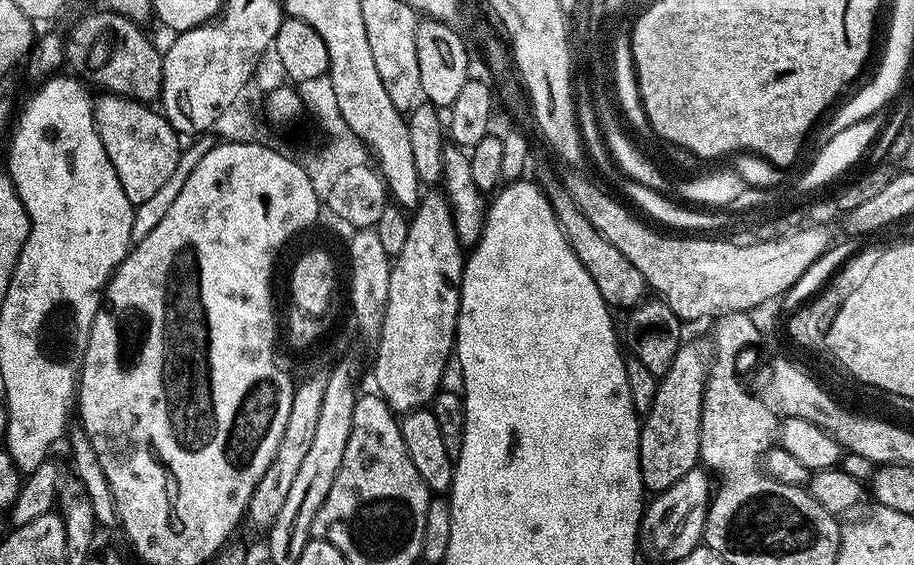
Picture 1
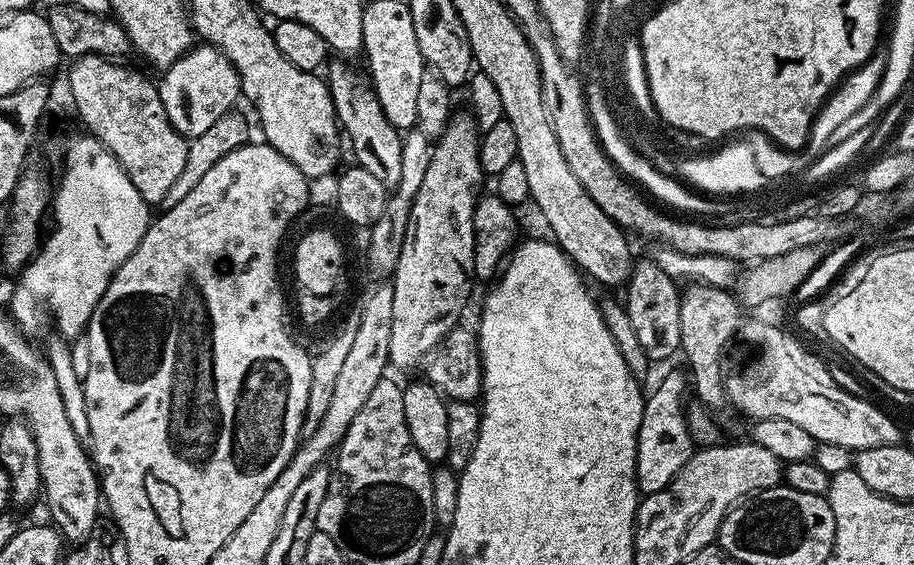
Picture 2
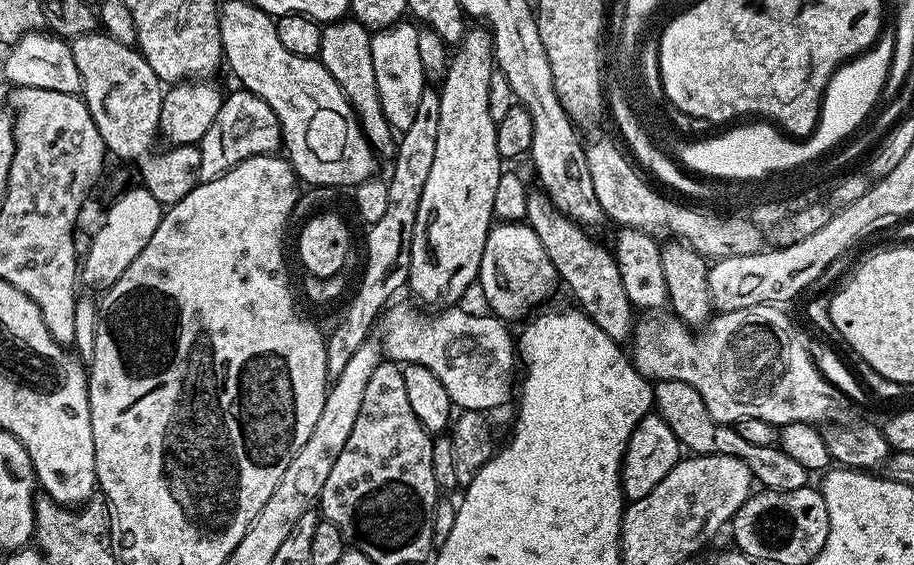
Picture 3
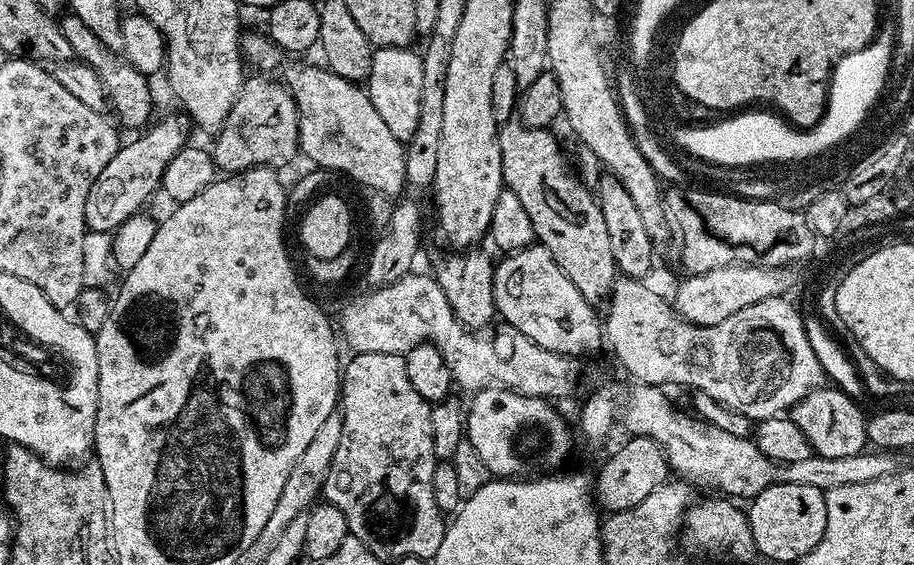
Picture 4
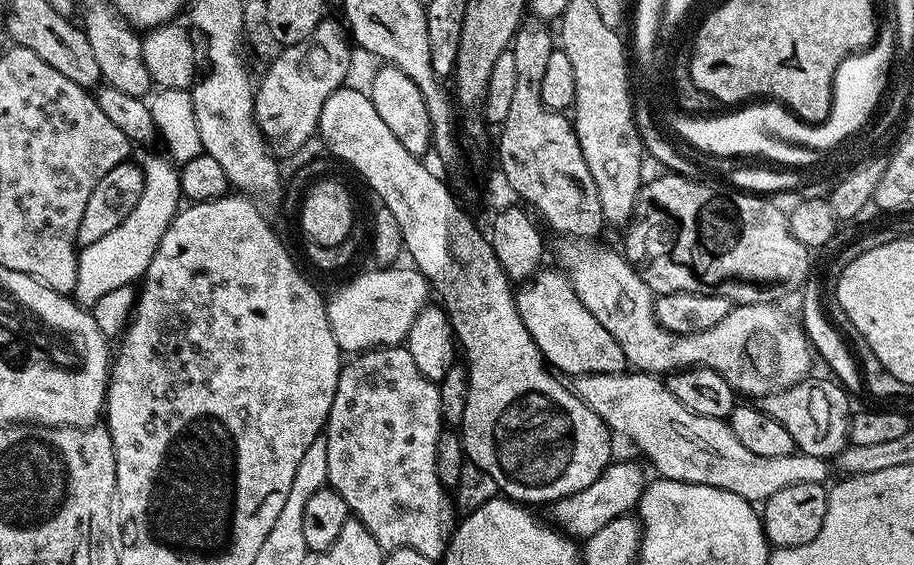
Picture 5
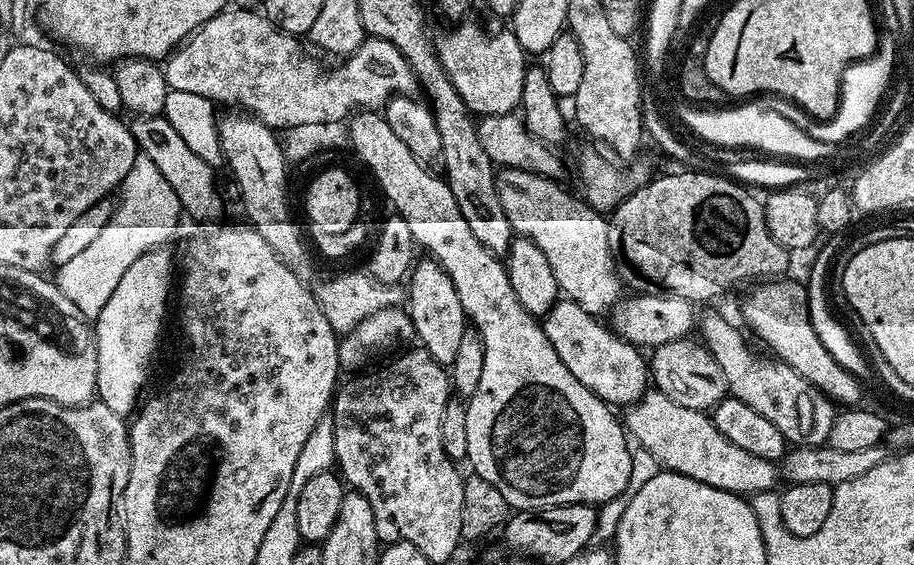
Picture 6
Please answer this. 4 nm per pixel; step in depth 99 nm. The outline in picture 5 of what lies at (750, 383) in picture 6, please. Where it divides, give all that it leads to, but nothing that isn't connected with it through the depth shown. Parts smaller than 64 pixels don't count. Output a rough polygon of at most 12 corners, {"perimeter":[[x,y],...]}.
{"perimeter":[[805,378],[758,407],[799,451],[835,458],[850,444],[850,396]]}

